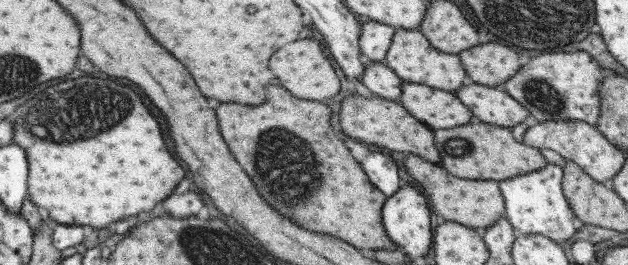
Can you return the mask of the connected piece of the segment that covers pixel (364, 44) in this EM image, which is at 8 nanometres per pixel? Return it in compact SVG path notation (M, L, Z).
M373 20L361 24L358 45L363 58L381 63L395 31L393 27Z

